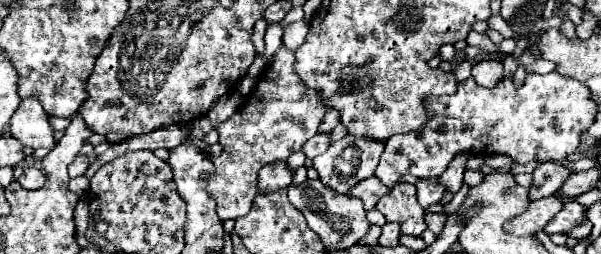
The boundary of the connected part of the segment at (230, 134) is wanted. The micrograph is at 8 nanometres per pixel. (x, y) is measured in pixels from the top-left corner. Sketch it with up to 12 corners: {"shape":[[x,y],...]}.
{"shape":[[273,55],[219,125],[205,183],[221,221],[249,213],[263,165],[301,151],[327,105]]}

